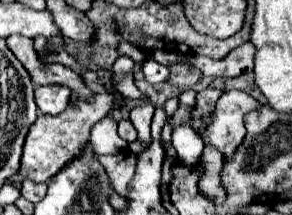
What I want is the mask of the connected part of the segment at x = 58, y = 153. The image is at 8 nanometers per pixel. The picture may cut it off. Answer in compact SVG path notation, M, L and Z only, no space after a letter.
M97 93L91 99L75 99L73 105L69 105L59 115L39 115L37 121L31 125L25 145L23 145L23 157L21 157L21 177L31 181L49 181L53 173L59 173L77 153L81 151L81 145L89 145L89 131L91 127L101 121L109 111L121 109L123 101L115 97L113 93Z

